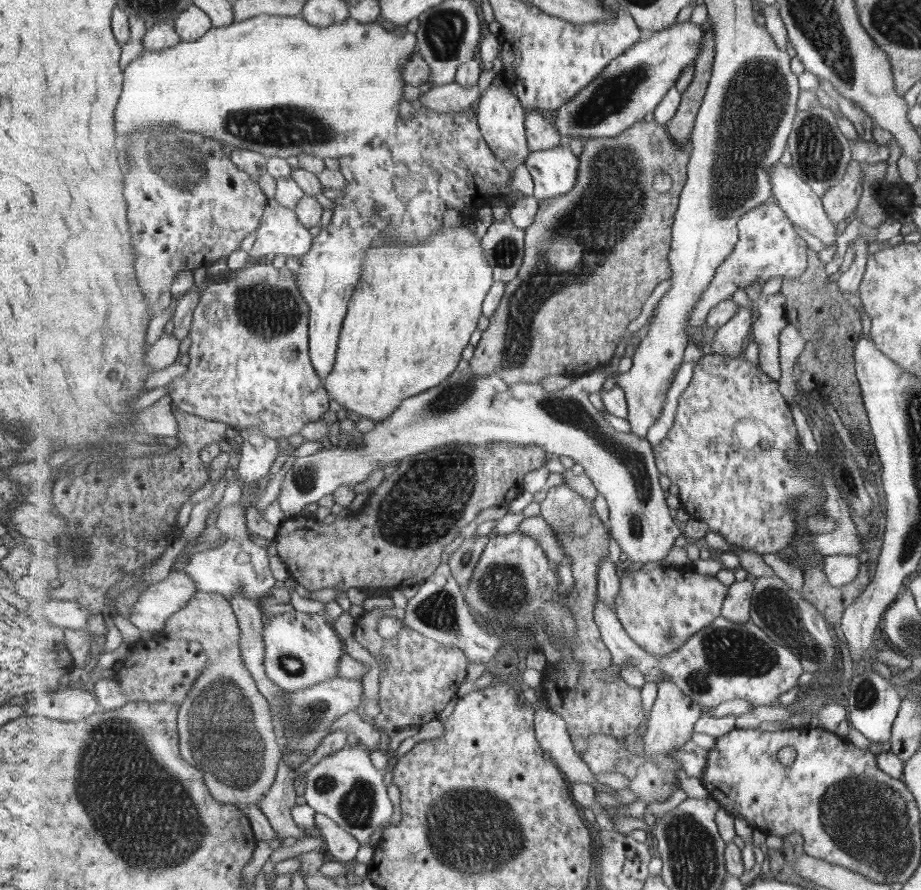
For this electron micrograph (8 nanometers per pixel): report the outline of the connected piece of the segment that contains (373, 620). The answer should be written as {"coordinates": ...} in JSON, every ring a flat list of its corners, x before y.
{"coordinates":[[375,608,365,613,357,620,357,628,355,628,355,640,373,657,380,656,385,661,385,670,382,671,381,682,379,683,379,716,372,721,376,727,383,727,384,730,396,732,402,730,406,726,413,724,425,724,436,720,439,712,443,712,447,708,447,704,457,697,461,685,465,683,467,678,467,666,469,659,459,648,450,648,436,642,433,638,428,638,421,634,418,630,403,624,401,634,395,639,382,638,377,630,379,618,383,616,395,616,399,620,404,620,406,610,401,608]]}

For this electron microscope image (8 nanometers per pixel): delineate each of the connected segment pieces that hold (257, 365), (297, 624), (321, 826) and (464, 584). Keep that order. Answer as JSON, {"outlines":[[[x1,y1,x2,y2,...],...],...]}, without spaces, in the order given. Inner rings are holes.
{"outlines":[[[260,263,232,271,226,282,213,283,203,287,200,302,192,322,190,338,192,343,187,352,190,357,187,372,166,385,169,395,173,398,172,406,177,406,177,408,181,408,181,410,185,410,189,414,203,417,207,420,225,422,239,431,256,427,259,431,275,440,279,438,288,439,294,434,299,434,305,424,321,420,329,412,330,394,324,386,323,380,317,375,310,356,310,306,307,299,303,297,299,285,297,285,296,271,289,270,286,267,275,268,271,264]],[[291,611,272,617,263,630,267,675,288,692,305,690,319,682,339,676,339,660,346,654,346,647,338,631,325,622,323,615,310,615]],[[315,812,315,827,326,841,330,858,344,863,354,859,359,844,351,834,319,812]],[[487,535,468,537,456,548,455,553,451,554,451,561,449,561,451,575,458,580,463,590,468,588,475,567,483,556,483,551,489,541,490,538]]]}

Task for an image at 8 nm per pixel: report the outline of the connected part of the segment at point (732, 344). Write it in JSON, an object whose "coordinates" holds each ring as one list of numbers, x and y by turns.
{"coordinates":[[741,306,739,312,726,325,716,331,712,338,712,354,731,358,742,356,745,338,749,336,749,332,752,332,753,323,755,323,753,313,755,313,753,308]]}

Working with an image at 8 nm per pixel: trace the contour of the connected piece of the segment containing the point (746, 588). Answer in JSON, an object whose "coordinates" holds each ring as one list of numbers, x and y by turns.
{"coordinates":[[752,578,745,582,734,582,730,586,730,593,722,607,722,616,730,622,746,624,752,621,750,614,751,598,753,598]]}

